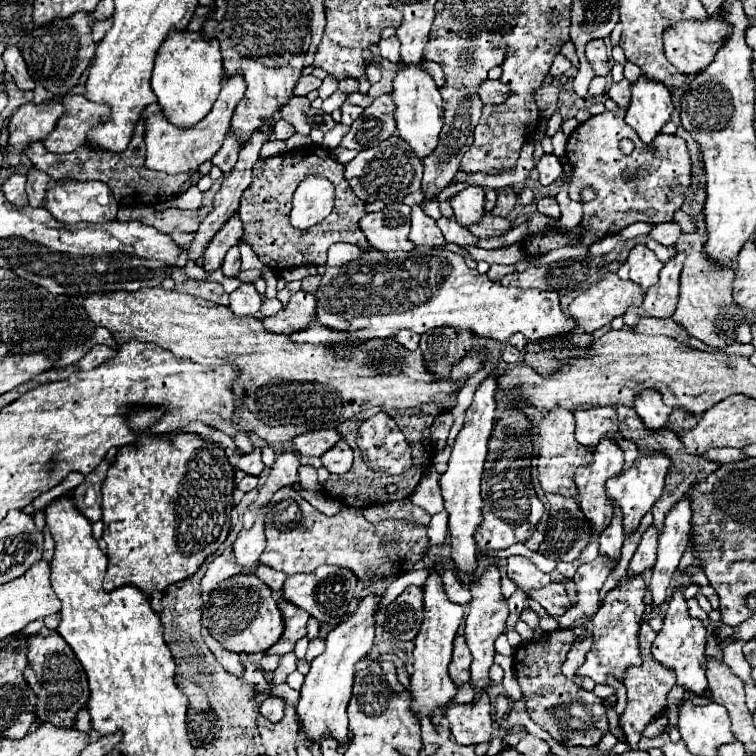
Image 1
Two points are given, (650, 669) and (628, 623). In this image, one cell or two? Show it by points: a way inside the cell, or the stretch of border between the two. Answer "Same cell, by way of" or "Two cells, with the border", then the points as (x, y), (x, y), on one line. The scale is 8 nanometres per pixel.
Two cells, with the border (623, 682), (623, 676), (628, 667), (642, 664), (638, 639), (642, 621)

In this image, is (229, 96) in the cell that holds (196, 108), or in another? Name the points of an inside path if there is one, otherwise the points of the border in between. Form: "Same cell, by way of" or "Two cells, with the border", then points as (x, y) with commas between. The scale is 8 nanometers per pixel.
Two cells, with the border (161, 110), (166, 114), (168, 121), (175, 126), (183, 128), (193, 127), (207, 115), (207, 112), (211, 111), (214, 101), (220, 94), (224, 77)

